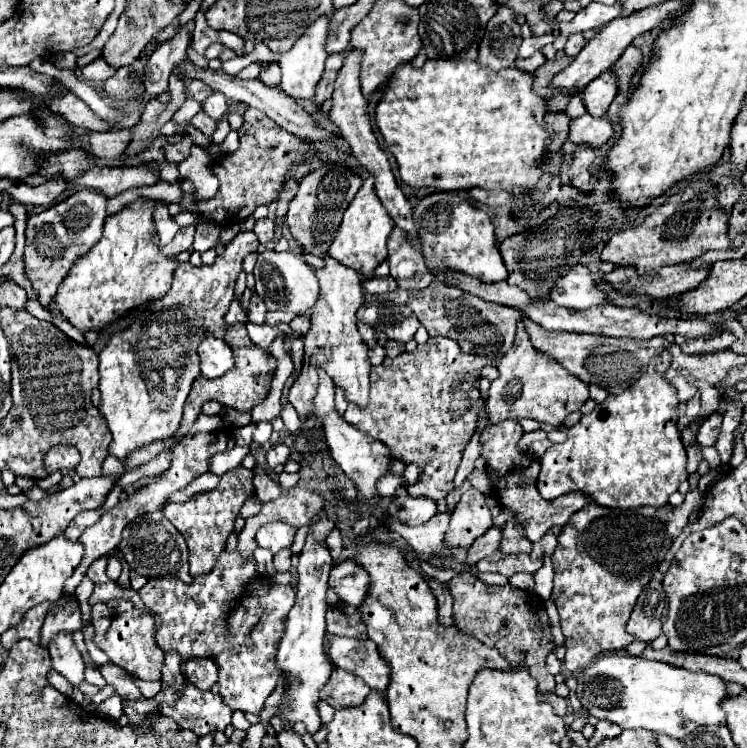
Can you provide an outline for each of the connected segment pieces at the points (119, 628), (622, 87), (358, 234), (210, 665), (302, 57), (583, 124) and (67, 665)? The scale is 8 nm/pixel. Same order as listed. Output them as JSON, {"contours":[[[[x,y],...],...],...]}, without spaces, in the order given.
{"contours":[[[[136,608],[130,612],[118,614],[112,620],[108,632],[104,636],[94,636],[94,642],[102,652],[106,652],[106,656],[110,658],[112,664],[124,668],[132,676],[146,680],[146,682],[154,682],[154,680],[162,678],[160,670],[162,670],[162,662],[164,662],[164,652],[160,650],[160,646],[156,646],[156,640],[154,640],[152,614],[146,614],[146,612],[136,610]]],[[[628,46],[624,50],[624,54],[618,58],[616,66],[612,66],[612,72],[618,78],[618,90],[620,92],[628,92],[630,88],[630,80],[634,78],[634,74],[638,72],[642,64],[642,52],[636,46]]],[[[368,176],[364,180],[362,188],[358,190],[358,194],[354,196],[354,200],[350,202],[350,206],[346,208],[340,230],[336,234],[336,240],[330,246],[328,254],[334,260],[338,260],[340,264],[354,268],[366,280],[370,280],[370,278],[374,278],[374,270],[378,268],[378,264],[382,264],[386,260],[386,256],[388,256],[386,254],[386,240],[388,240],[392,228],[394,228],[394,222],[388,216],[382,202],[378,200],[376,192],[374,192],[374,178]]],[[[190,658],[180,664],[180,670],[184,678],[200,690],[210,690],[218,682],[218,670],[210,658]]],[[[322,16],[312,26],[308,26],[308,30],[302,34],[300,42],[296,42],[290,52],[272,54],[272,58],[276,58],[280,68],[282,68],[280,90],[286,96],[290,96],[294,100],[312,100],[312,94],[316,92],[316,82],[320,82],[320,74],[324,72],[324,62],[328,58],[328,54],[324,50],[324,42],[326,42],[326,36],[328,36],[328,26],[330,26],[330,18]]],[[[584,114],[580,118],[570,120],[570,142],[580,146],[580,144],[588,144],[592,148],[600,148],[604,146],[614,134],[612,124],[602,116],[602,118],[594,118],[590,114]]],[[[72,632],[58,634],[56,640],[48,644],[50,656],[52,656],[52,668],[60,672],[64,678],[68,678],[73,685],[72,700],[82,705],[84,694],[80,692],[80,682],[84,682],[84,660],[72,640]]]]}

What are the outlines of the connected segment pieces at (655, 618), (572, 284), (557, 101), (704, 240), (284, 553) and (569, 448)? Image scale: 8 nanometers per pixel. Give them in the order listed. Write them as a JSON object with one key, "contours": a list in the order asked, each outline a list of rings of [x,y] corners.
{"contours":[[[[650,580],[646,590],[640,594],[634,612],[626,624],[628,634],[632,634],[638,640],[652,642],[662,634],[662,612],[666,608],[664,602],[664,590],[658,580]]],[[[582,264],[572,266],[570,272],[550,288],[550,300],[554,300],[564,308],[574,310],[602,306],[606,304],[604,296],[606,294],[592,282],[590,270]]],[[[556,94],[556,96],[552,96],[550,100],[548,100],[548,104],[546,104],[546,112],[558,112],[558,110],[564,110],[566,108],[566,104],[568,104],[568,100],[572,98],[574,94],[570,94],[570,96],[562,96],[562,94]]],[[[692,180],[684,192],[670,196],[668,202],[658,206],[640,226],[614,234],[606,242],[600,260],[612,262],[616,268],[632,266],[642,276],[660,266],[690,262],[708,250],[730,248],[728,216],[716,208],[716,192],[712,184]]],[[[280,550],[274,556],[274,566],[278,572],[288,572],[290,570],[290,550]]],[[[670,352],[656,356],[646,374],[636,382],[636,388],[630,388],[622,394],[608,396],[600,402],[590,414],[568,428],[568,440],[564,444],[554,444],[540,458],[542,470],[538,476],[538,492],[544,500],[554,500],[568,492],[582,492],[592,502],[608,508],[640,508],[640,506],[664,506],[668,496],[674,494],[680,482],[688,480],[686,470],[686,448],[678,432],[678,396],[674,386],[664,378],[664,372],[670,368]]]]}

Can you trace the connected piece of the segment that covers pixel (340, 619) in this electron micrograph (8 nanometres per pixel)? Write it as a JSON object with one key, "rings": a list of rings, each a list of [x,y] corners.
{"rings":[[[332,606],[326,612],[326,634],[342,634],[348,638],[368,640],[364,622],[360,622],[360,610],[356,610],[354,614],[346,614],[340,606]]]}

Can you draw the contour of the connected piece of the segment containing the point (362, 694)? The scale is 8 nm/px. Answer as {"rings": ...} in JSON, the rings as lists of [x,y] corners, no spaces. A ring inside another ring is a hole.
{"rings":[[[334,668],[328,686],[320,690],[320,700],[328,702],[334,708],[352,708],[352,706],[360,706],[368,694],[370,694],[370,686],[362,678],[356,678],[346,670]]]}

